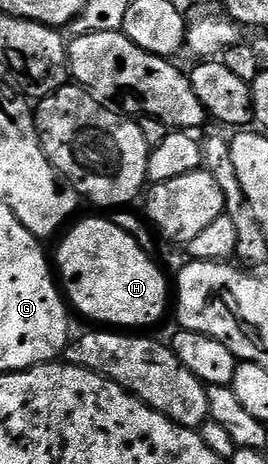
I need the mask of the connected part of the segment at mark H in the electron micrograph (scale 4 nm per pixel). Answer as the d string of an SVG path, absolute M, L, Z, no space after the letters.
M82 218L59 239L60 251L57 252L56 258L54 254L54 266L58 271L58 278L67 301L73 307L76 305L86 317L93 318L96 324L103 324L108 328L152 326L155 322L162 321L164 309L167 306L169 309L170 306L170 282L169 279L168 282L164 279L159 264L155 262L157 259L147 254L136 243L134 236L118 228L115 221L108 219L107 222L104 218Z

